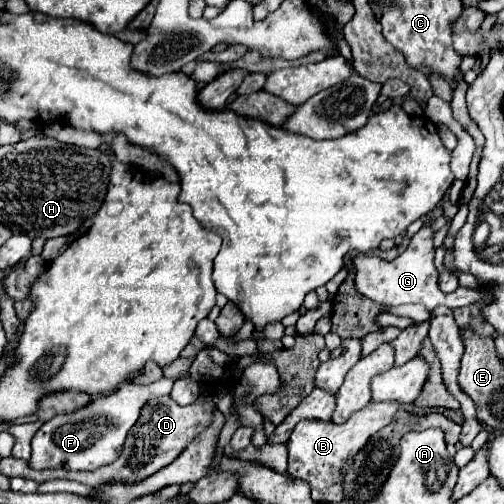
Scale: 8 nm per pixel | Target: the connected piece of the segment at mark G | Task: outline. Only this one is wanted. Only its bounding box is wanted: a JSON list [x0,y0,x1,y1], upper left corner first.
[354,225,492,311]

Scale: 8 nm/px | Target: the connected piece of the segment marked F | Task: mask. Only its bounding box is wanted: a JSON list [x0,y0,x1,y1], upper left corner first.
[30,379,172,471]

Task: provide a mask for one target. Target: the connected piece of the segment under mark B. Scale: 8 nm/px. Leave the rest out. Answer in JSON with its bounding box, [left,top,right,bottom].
[288,403,400,503]

